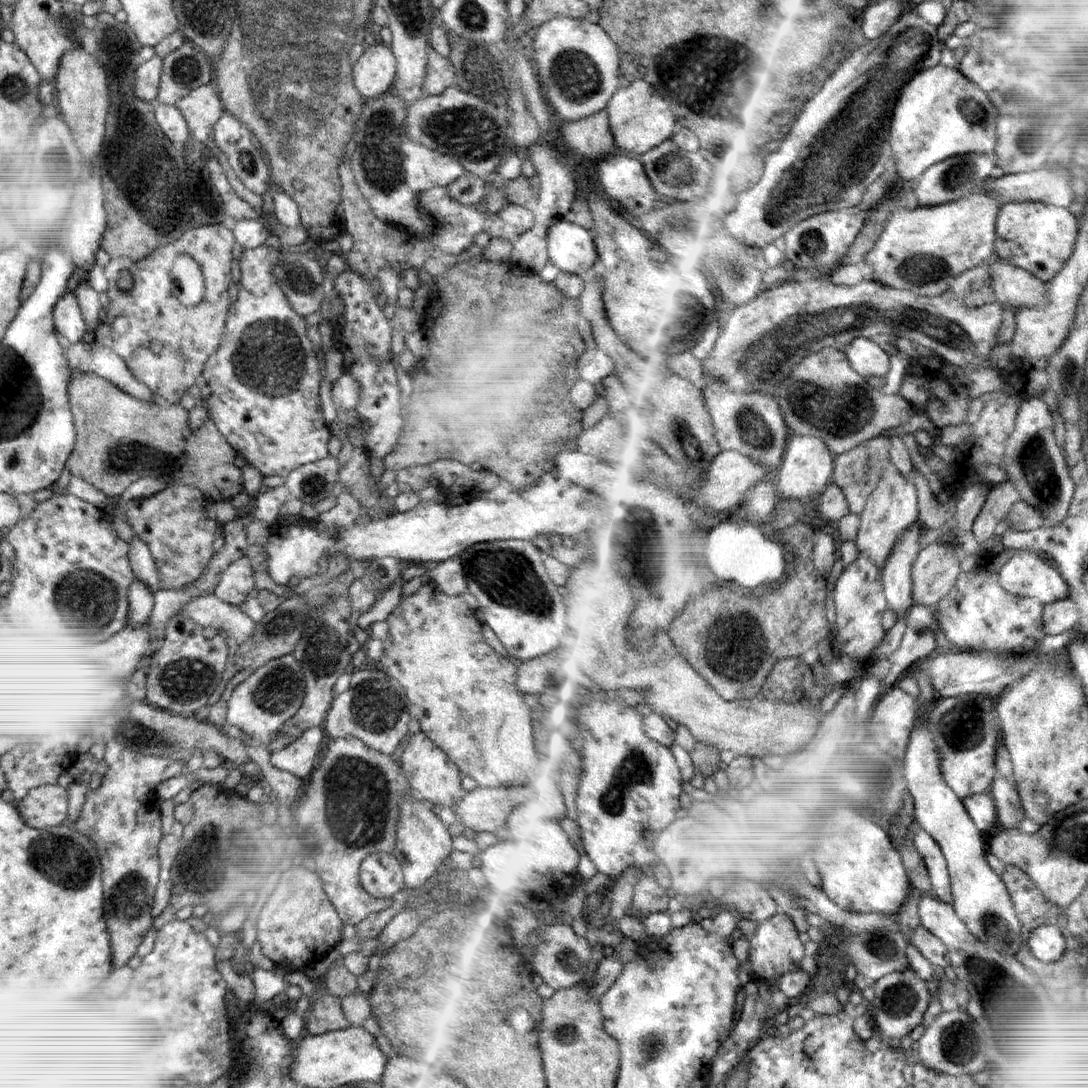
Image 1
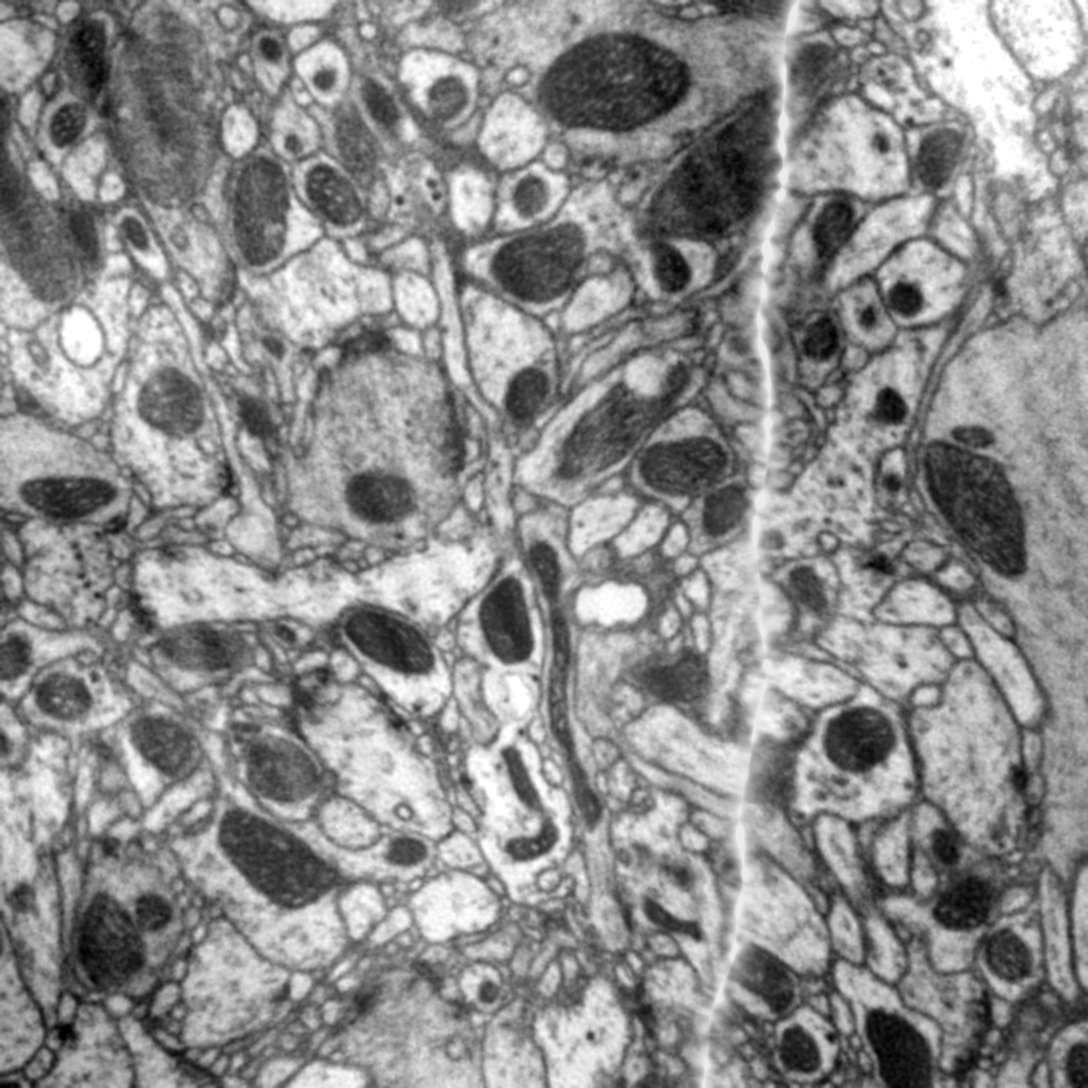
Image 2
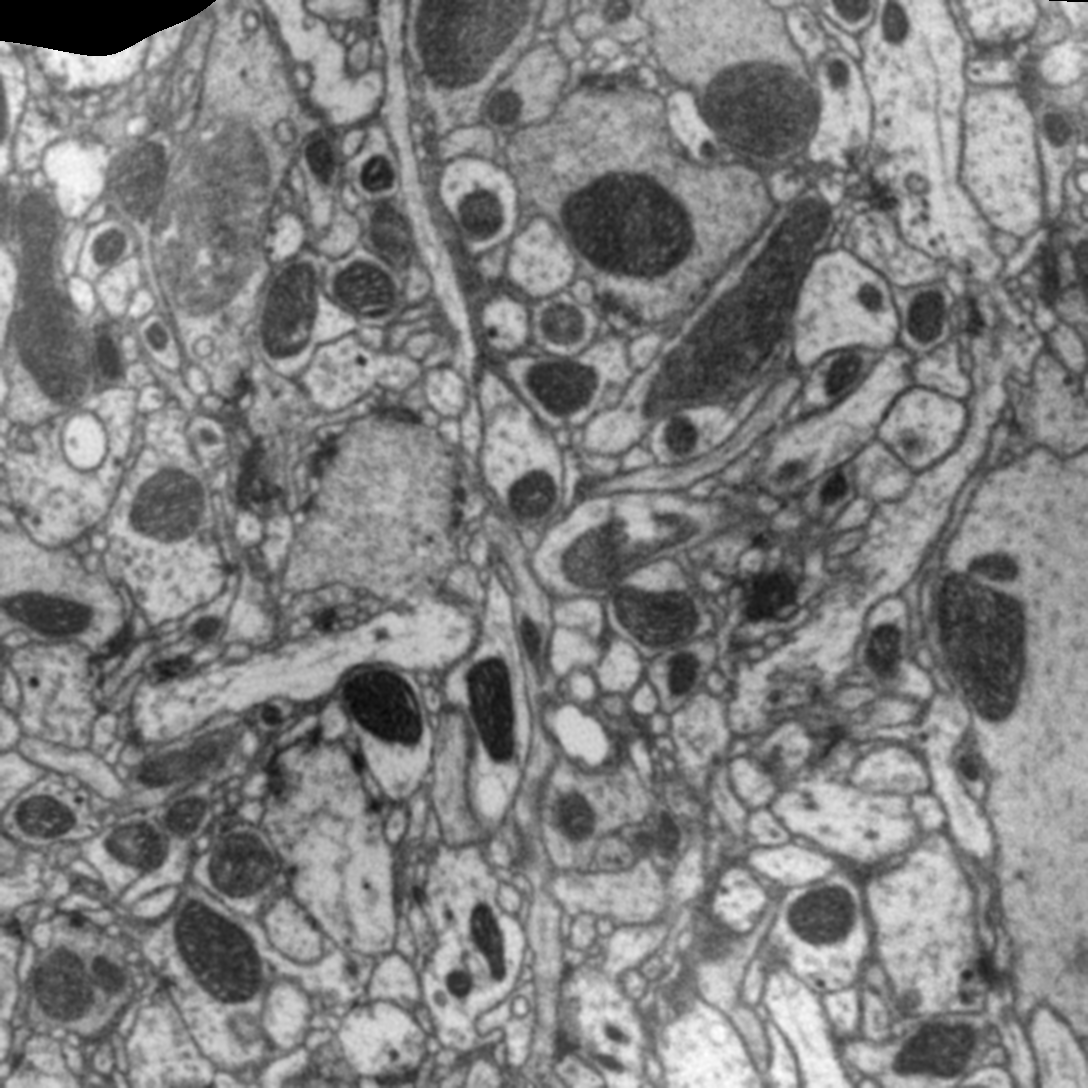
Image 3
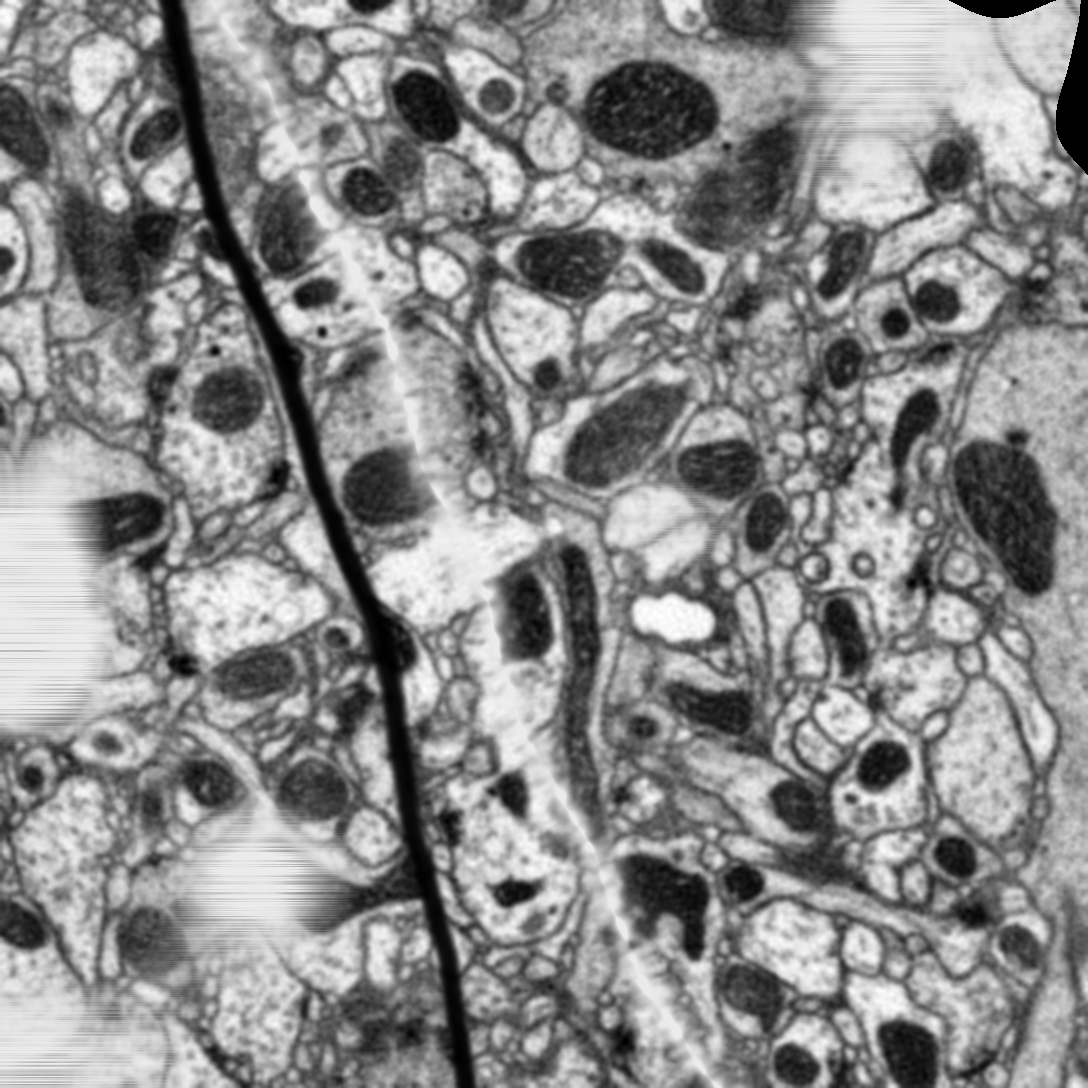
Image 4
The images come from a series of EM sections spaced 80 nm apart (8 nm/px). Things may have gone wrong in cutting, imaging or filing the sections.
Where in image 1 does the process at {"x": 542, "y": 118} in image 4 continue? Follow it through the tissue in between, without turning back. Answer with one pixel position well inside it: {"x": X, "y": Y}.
{"x": 642, "y": 118}

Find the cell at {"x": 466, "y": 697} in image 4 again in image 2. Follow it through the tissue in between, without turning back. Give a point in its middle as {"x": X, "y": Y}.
{"x": 468, "y": 693}

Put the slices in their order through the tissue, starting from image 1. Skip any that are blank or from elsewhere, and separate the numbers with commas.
1, 3, 2, 4

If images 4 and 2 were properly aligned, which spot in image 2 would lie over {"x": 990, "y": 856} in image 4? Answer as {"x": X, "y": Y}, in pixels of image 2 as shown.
{"x": 977, "y": 850}

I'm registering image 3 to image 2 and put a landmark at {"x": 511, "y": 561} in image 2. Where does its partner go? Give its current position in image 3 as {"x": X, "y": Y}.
{"x": 502, "y": 639}

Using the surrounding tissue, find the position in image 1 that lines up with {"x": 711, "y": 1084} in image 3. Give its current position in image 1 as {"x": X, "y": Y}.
{"x": 878, "y": 901}

